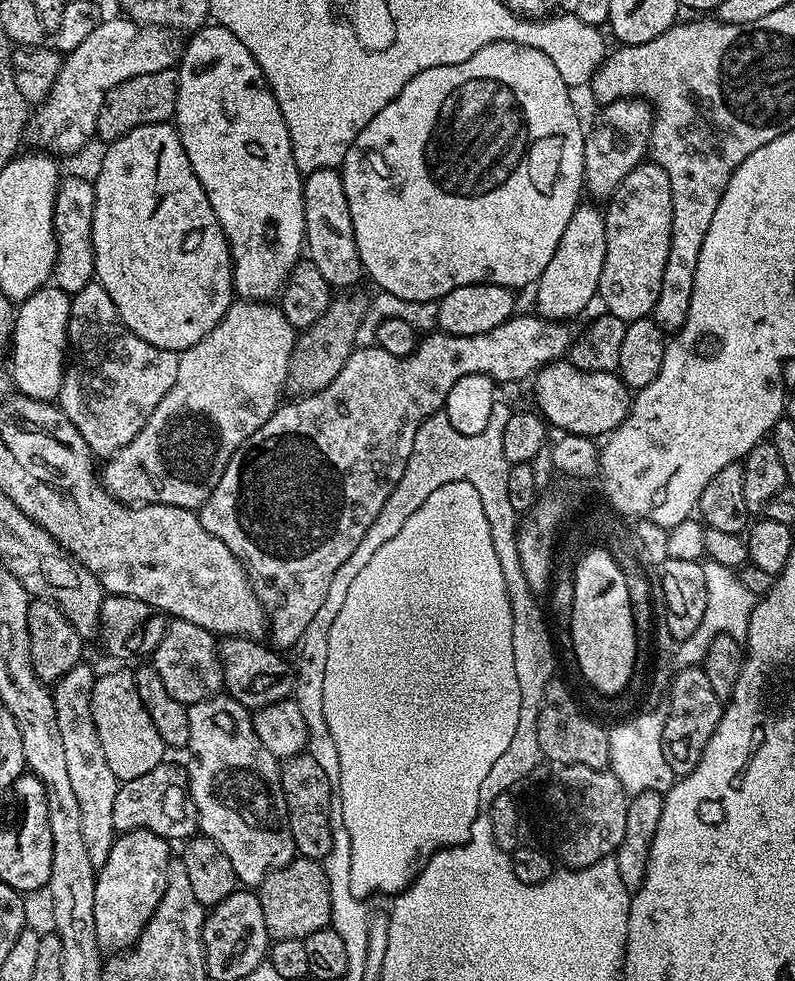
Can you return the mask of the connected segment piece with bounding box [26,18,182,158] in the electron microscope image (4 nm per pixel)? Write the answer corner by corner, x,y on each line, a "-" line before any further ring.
101,19
100,25
83,40
82,46
61,59
58,78
54,78
48,97
35,105
26,129
37,149
60,158
82,151
88,139
96,136
96,123
104,95
115,84
142,74
166,72
179,65
182,40
173,29
119,19

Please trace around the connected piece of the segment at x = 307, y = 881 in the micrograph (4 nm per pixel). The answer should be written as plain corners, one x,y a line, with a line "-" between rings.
297,858
286,866
274,870
260,885
258,895
262,902
262,918
266,918
266,930
272,940
304,941
314,930
322,930
332,923
332,907
330,906
330,882
326,882
326,870
318,860

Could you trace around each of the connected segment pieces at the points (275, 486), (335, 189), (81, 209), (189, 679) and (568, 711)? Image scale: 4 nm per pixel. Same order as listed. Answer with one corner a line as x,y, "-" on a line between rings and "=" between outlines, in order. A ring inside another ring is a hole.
539,314
520,315
513,315
512,319
506,321
502,326
494,326
494,330
486,330
486,334
455,336
439,330
429,331
425,335
428,337
425,340
423,337
409,356
386,354
386,350
375,346
356,348
350,354
346,366
342,366
338,378
334,378
334,382
330,382
330,386
326,386
321,392
310,392
306,396
293,399
291,401
293,404
281,403
274,415
232,455
222,478
218,478
218,486
214,486
214,494
210,494
208,501
198,509
198,515
202,526
206,526
206,530
210,530
210,534
214,534
214,538
218,538
218,542
226,542
226,546
230,546
230,554
237,556
240,565
248,571
248,578
252,581
252,587
256,589
256,597
260,599
260,604
264,608
266,636
271,647
285,650
284,648
295,649
299,645
302,634
306,634
306,626
310,626
314,613
321,608
322,601
326,599
326,589
330,586
330,578
334,578
338,566
342,566
342,562
346,562
346,558
350,558
350,554
354,554
358,542
362,542
366,530
374,522
374,518
378,518
378,510
382,510
386,498
390,498
390,494
398,486
398,482
406,470
410,450
414,450
414,434
418,434
418,430
422,426
422,422
426,422
426,418
437,415
443,409
446,398
450,394
450,390
454,390
454,382
458,382
458,378
466,378
466,374
486,374
501,385
512,384
515,380
526,379
527,376
528,379
535,377
536,373
541,368
545,368
547,364
567,357
568,347
572,345
574,339
574,332
567,328
569,327
567,323
559,320
546,320
=
323,168
307,173
304,182
304,243
306,256
318,266
322,278
333,289
348,290
365,275
354,238
354,226
350,218
350,202
346,202
346,190
340,172
=
65,175
56,189
54,202
54,230
56,231
55,287
69,294
82,290
82,286
93,283
96,274
96,259
92,245
94,226
94,202
96,185
84,176
=
168,620
166,634
162,642
158,642
156,651
150,657
150,663
158,670
158,678
162,678
170,698
185,706
196,704
209,694
219,693
224,687
217,637
202,626
194,626
194,622
189,620
=
554,678
546,686
542,694
542,706
538,710
538,746
541,757
545,761
553,760
556,766
590,766
591,768
608,768
610,758
610,742
608,728
598,721
591,720
582,709
576,705
572,692
560,681

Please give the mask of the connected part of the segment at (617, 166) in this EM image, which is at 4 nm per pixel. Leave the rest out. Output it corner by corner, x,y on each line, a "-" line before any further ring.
616,100
603,105
604,117
593,128
587,129
584,138
584,187
587,195
604,202
614,190
649,155
648,139
652,133
653,109
643,100

